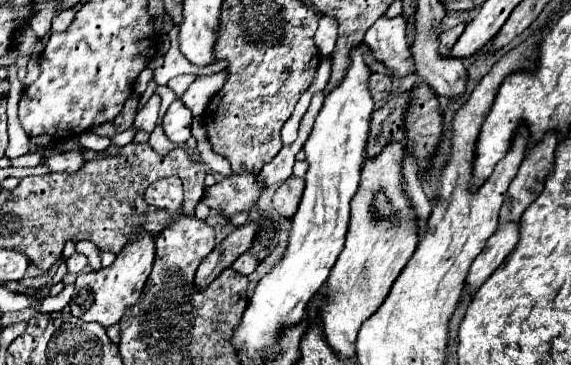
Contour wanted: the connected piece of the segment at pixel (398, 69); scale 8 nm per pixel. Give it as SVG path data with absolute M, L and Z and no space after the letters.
M381 16L367 30L365 44L375 50L379 62L387 64L387 68L391 68L395 76L405 76L415 70L405 40L405 16Z

